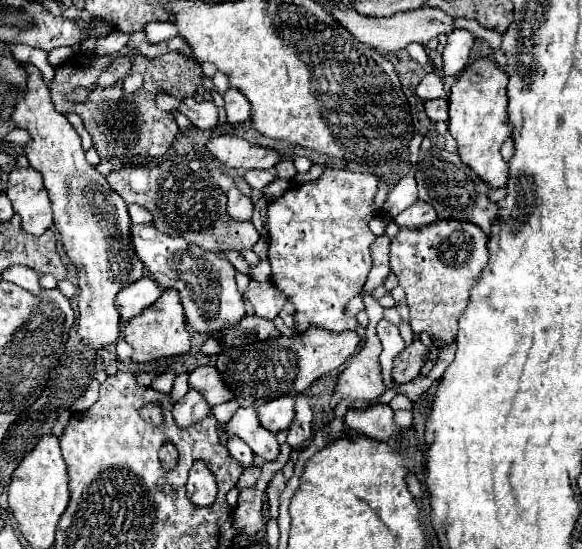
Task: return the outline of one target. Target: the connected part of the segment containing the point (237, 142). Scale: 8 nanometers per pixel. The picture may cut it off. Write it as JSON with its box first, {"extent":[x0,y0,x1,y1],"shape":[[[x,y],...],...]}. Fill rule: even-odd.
{"extent":[208,136,280,170],"shape":[[[214,136],[208,140],[208,152],[226,164],[228,168],[238,170],[254,170],[254,168],[274,168],[274,164],[280,160],[278,152],[272,148],[264,148],[258,144],[252,144],[244,138],[236,136]]]}

